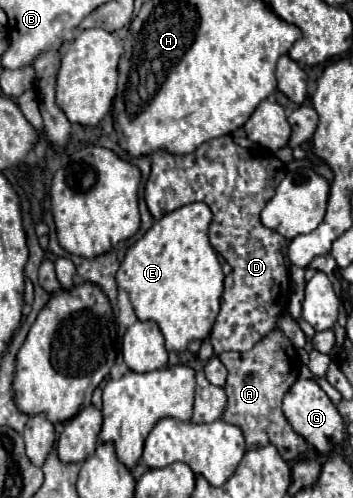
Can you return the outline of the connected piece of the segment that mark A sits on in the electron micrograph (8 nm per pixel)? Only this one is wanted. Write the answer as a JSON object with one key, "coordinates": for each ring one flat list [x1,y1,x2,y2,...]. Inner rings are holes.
{"coordinates":[[283,331,269,333,269,337,265,337,265,341,259,341,247,355,221,353,219,359,229,371,227,383,223,387,227,393,227,409,223,413,223,419,229,425,241,427,247,449,259,449,271,443,287,463,297,461,301,455,305,455,305,451,309,449,307,441,293,431,281,411,285,393,299,379,297,351,293,343,283,335],[247,363,251,365,247,367]]}

